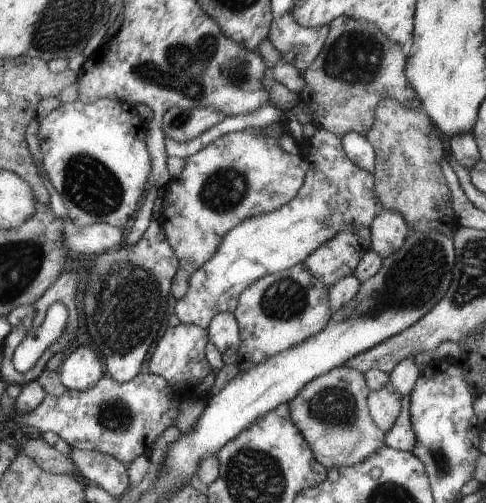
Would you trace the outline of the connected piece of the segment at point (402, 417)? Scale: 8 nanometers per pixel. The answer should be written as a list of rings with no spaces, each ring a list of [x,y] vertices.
[[[411,392],[401,399],[401,412],[396,423],[385,433],[384,443],[395,450],[411,452],[417,444],[415,433],[409,416]]]

